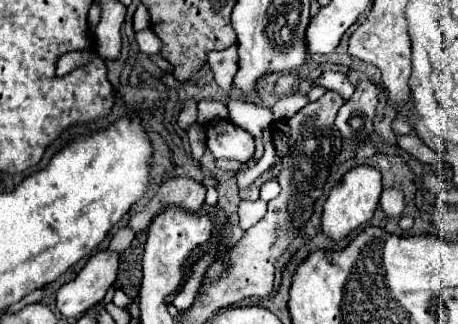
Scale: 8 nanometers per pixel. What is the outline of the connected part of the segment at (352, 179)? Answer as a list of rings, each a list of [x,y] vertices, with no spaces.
[[[353,166],[349,172],[345,172],[343,180],[331,188],[327,202],[323,206],[323,232],[333,240],[339,242],[359,226],[363,226],[375,212],[381,196],[381,174],[373,166]]]

